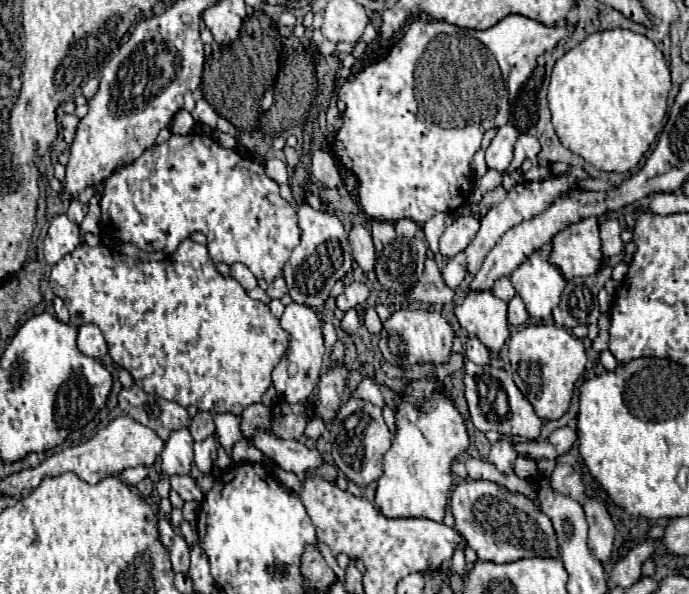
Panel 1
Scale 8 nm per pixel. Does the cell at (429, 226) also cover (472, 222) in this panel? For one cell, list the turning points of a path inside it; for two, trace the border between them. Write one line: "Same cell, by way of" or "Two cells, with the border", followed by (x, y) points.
Two cells, with the border (439, 255), (438, 244), (440, 236), (445, 232), (445, 229), (449, 225), (451, 225), (451, 223), (453, 223), (455, 217)

